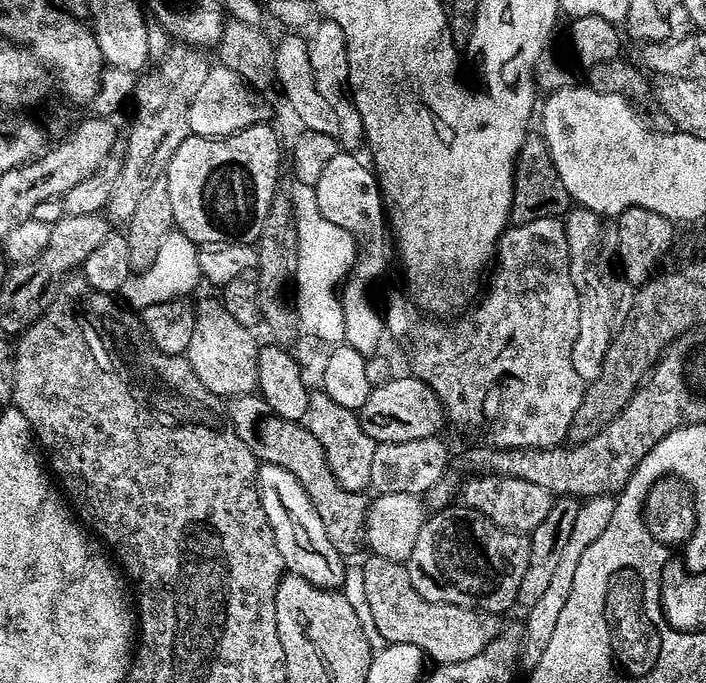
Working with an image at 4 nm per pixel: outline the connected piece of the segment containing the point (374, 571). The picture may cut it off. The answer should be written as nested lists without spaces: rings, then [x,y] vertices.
[[[369,555],[368,561],[363,561],[363,589],[365,590],[366,603],[369,607],[367,619],[372,619],[376,632],[384,642],[389,644],[405,643],[416,646],[424,653],[433,665],[449,664],[450,662],[466,662],[466,658],[474,658],[474,654],[482,654],[494,638],[502,631],[501,617],[494,612],[480,612],[476,608],[454,606],[446,602],[430,602],[414,590],[410,582],[410,574],[404,564],[390,562],[390,558]]]

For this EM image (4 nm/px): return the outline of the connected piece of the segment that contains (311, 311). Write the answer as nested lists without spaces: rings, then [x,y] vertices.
[[[293,183],[291,187],[293,222],[297,228],[298,242],[298,266],[294,275],[294,286],[296,284],[294,307],[299,327],[305,333],[315,336],[324,346],[343,344],[346,335],[338,289],[354,262],[355,240],[346,230],[331,223],[318,210],[313,185]]]

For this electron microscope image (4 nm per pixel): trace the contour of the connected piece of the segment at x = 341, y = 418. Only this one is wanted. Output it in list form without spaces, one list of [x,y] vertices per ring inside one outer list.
[[[316,390],[306,402],[302,423],[318,440],[318,446],[326,454],[330,474],[334,474],[338,486],[351,492],[363,493],[370,485],[370,470],[374,467],[377,443],[374,438],[370,438],[370,434],[366,434],[366,430],[362,430],[359,415],[346,406],[338,406],[338,402],[334,402],[334,398],[327,396],[323,390]]]

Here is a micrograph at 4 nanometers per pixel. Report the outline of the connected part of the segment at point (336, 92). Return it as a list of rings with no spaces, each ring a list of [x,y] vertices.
[[[323,18],[317,19],[317,21],[317,24],[312,28],[312,33],[307,33],[306,36],[314,83],[322,99],[334,108],[336,120],[339,123],[339,131],[336,136],[339,147],[345,152],[356,154],[361,151],[365,138],[362,114],[358,114],[356,103],[352,100],[348,87],[346,34],[342,34],[342,26],[338,26],[338,22]]]

